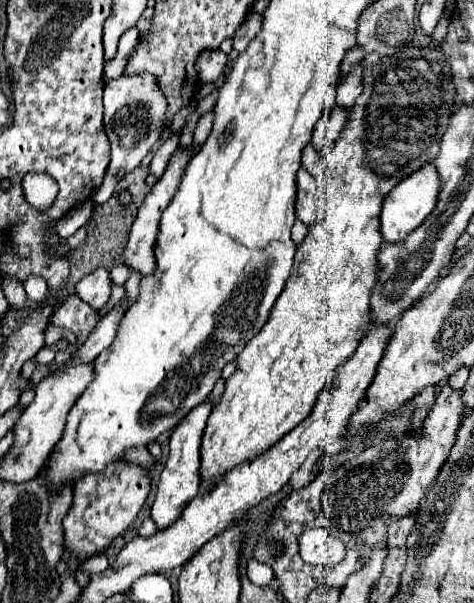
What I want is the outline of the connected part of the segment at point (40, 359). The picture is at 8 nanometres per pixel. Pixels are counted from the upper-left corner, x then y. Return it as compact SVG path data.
M57 342L57 344L53 344L53 346L45 346L45 348L35 356L35 358L37 358L37 366L53 362L55 354L57 354L59 350L63 350L63 348L65 348L65 342Z

